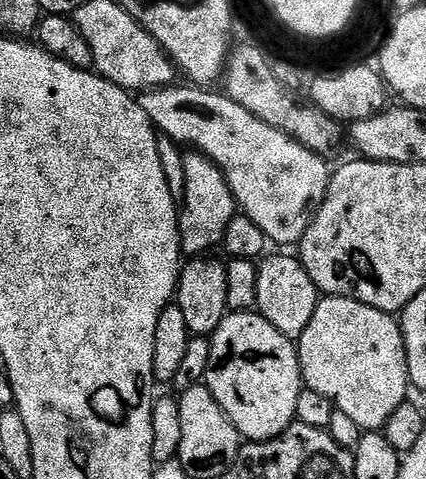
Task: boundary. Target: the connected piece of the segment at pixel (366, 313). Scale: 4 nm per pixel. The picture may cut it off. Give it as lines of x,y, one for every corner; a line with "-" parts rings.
323,296
309,318
309,326
297,338
299,369
306,387
325,394
335,410
351,418
363,432
381,430
389,414
408,399
407,351
400,321
392,313
365,306
353,298

